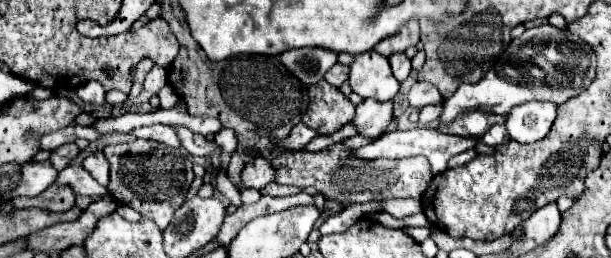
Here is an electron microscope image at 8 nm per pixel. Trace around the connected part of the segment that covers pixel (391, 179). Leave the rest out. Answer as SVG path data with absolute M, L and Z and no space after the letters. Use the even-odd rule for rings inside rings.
M338 145L326 147L320 153L294 153L294 155L282 155L274 159L276 167L276 183L282 185L294 185L300 189L312 187L320 191L326 199L336 201L340 205L350 203L366 203L366 201L382 201L382 199L394 199L394 197L414 197L420 199L424 189L428 187L428 181L434 177L430 163L426 157L408 157L408 159L380 159L380 161L356 161L354 157L344 157L344 153L350 153L350 149Z

